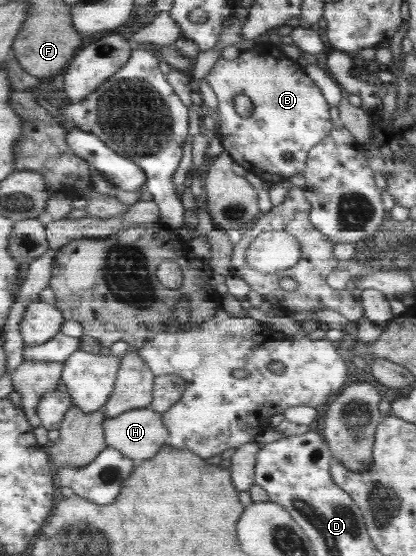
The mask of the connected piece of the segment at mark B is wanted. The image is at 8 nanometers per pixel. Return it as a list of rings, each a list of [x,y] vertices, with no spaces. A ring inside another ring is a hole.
[[[271,41],[258,42],[243,52],[234,60],[219,58],[204,78],[210,84],[213,93],[217,95],[217,115],[220,120],[218,136],[227,152],[241,167],[258,175],[263,182],[275,184],[283,182],[293,175],[302,173],[307,167],[311,149],[320,143],[331,132],[331,117],[329,105],[317,84],[303,71],[303,66],[293,63],[291,59],[279,55]],[[247,95],[253,103],[253,112],[249,117],[241,117],[235,110],[235,97]],[[285,153],[291,153],[289,161],[281,159]]]

